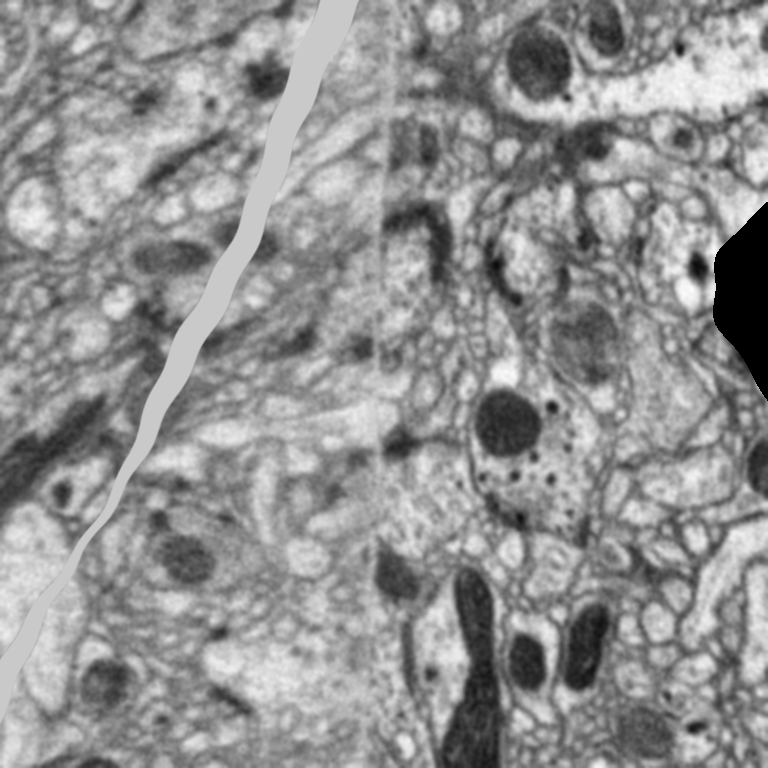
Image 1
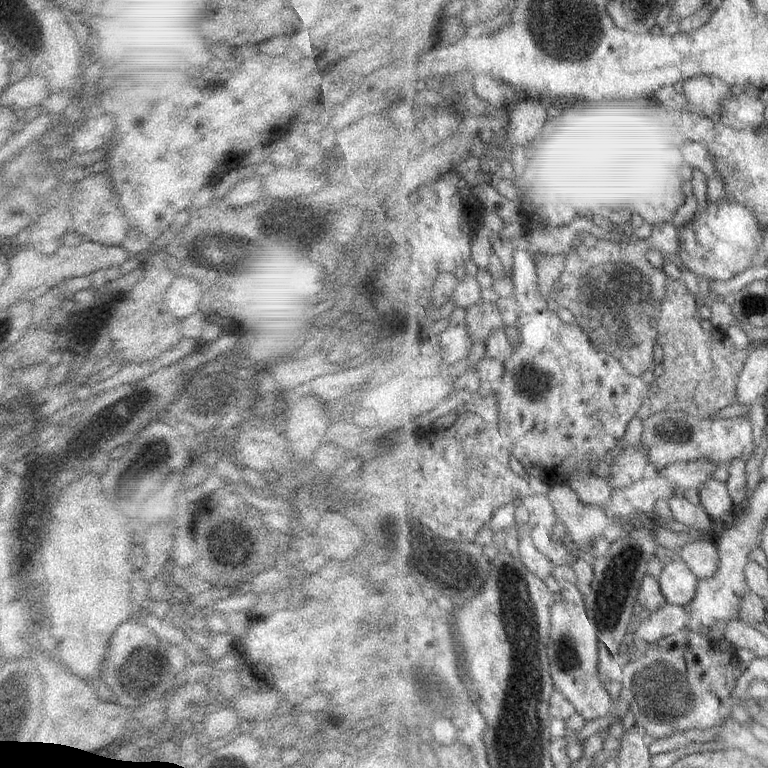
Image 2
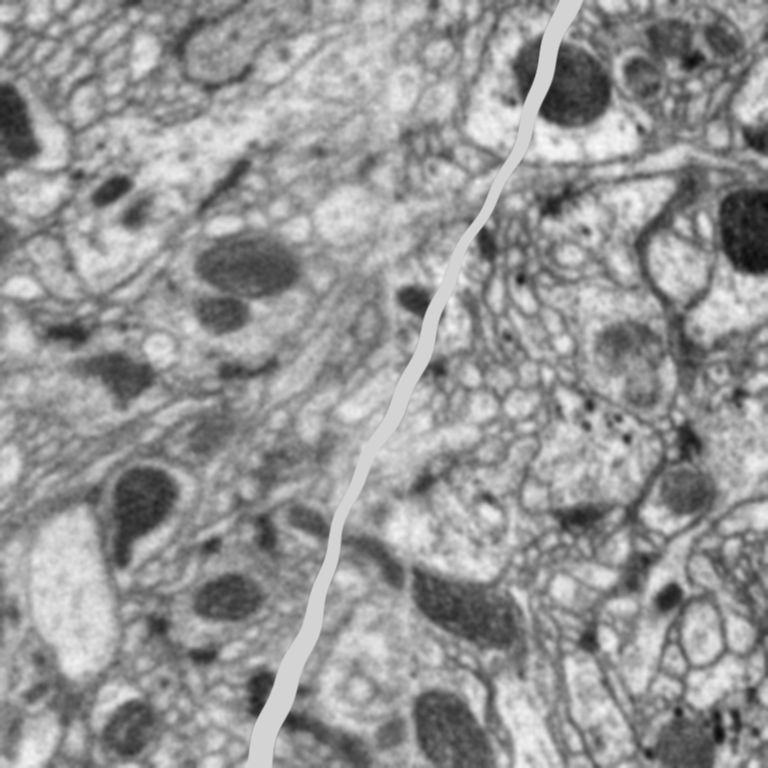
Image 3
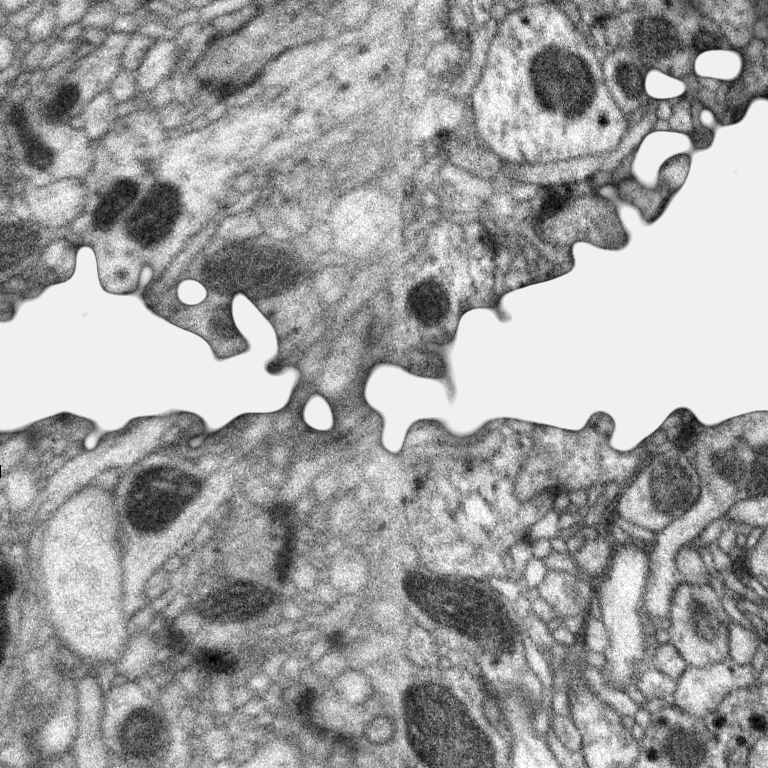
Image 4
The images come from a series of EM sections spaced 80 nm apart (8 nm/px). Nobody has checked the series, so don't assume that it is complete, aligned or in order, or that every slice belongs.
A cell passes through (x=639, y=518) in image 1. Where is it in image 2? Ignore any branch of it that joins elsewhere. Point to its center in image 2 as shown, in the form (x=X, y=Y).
(x=687, y=476)

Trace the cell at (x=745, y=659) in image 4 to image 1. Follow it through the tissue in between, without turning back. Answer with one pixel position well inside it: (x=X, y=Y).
(x=679, y=594)

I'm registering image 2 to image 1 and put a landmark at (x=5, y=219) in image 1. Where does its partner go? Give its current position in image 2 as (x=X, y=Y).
(x=71, y=214)

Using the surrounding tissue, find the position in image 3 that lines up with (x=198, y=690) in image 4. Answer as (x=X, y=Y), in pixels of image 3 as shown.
(x=187, y=686)

